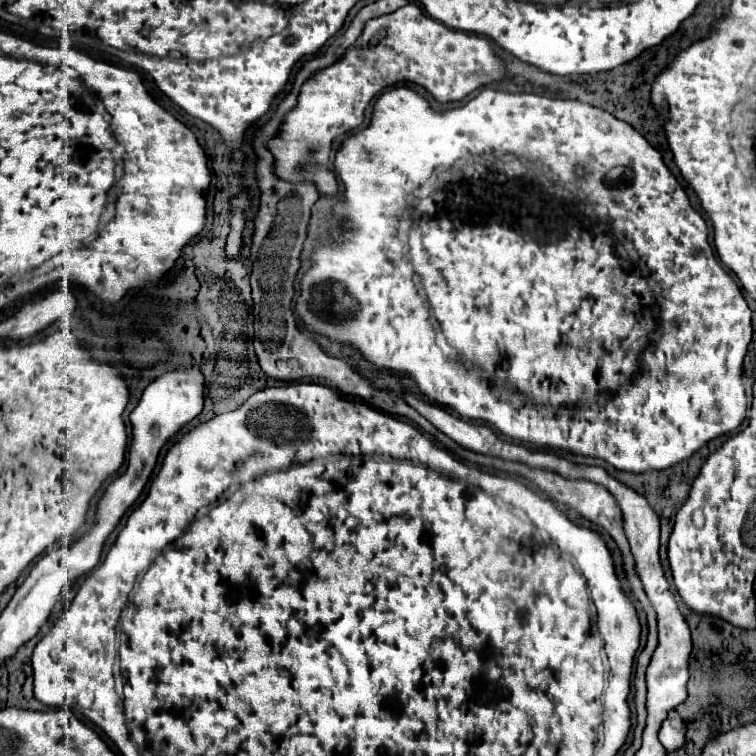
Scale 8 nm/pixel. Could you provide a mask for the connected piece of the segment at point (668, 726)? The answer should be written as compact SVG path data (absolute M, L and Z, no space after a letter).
M671 711L669 717L661 725L659 739L667 751L675 751L681 745L685 745L685 733L687 733L687 729L683 725L683 719L679 717L677 711Z

